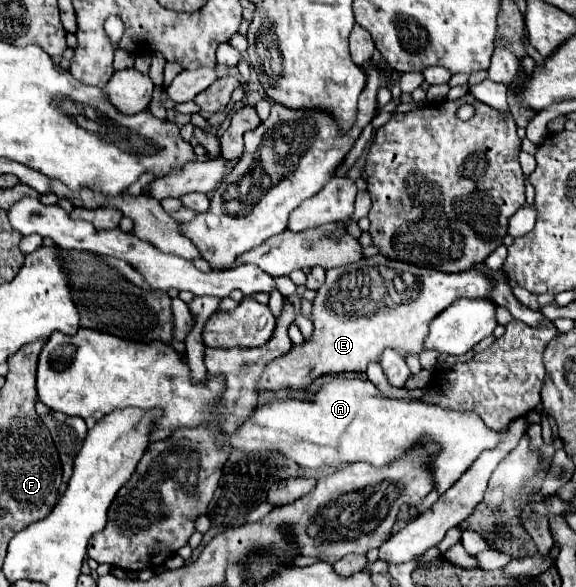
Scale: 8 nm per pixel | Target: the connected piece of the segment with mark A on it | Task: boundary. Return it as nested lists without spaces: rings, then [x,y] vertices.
[[[334,377],[314,401],[274,399],[252,413],[252,417],[230,435],[234,449],[242,451],[278,451],[302,467],[324,467],[342,463],[368,461],[374,467],[384,467],[390,459],[400,457],[422,435],[432,437],[440,451],[432,461],[434,485],[444,493],[484,451],[498,445],[502,431],[492,431],[474,413],[442,409],[426,405],[420,399],[386,399],[370,381]]]

